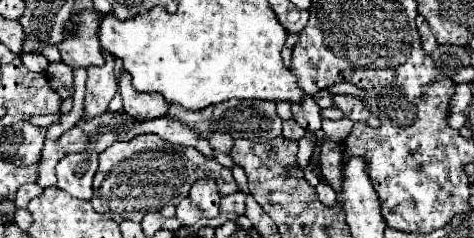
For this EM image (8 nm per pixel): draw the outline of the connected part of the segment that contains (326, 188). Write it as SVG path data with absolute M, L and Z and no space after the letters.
M320 182L320 184L318 184L318 188L316 188L316 192L318 192L318 198L320 198L320 202L322 202L324 206L328 206L328 208L336 206L336 192L332 190L332 186L330 186L330 184Z

